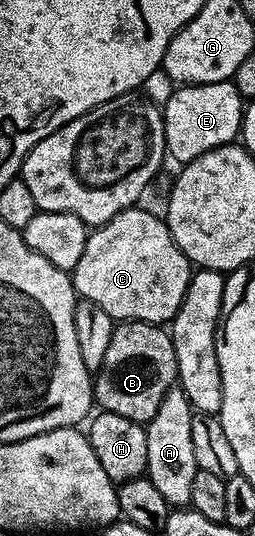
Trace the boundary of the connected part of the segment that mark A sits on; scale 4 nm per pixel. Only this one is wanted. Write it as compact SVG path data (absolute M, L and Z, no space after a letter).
M173 388L162 396L158 412L146 424L146 476L166 496L169 507L184 508L190 500L190 483L198 469L194 460L194 432L192 415L194 411L183 390Z

